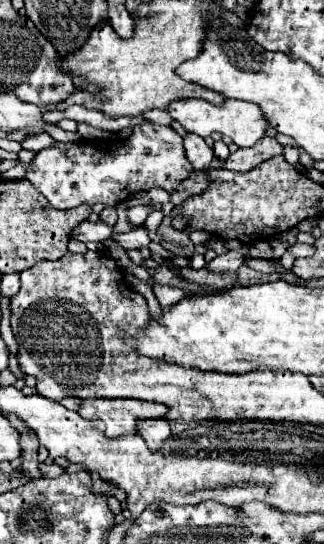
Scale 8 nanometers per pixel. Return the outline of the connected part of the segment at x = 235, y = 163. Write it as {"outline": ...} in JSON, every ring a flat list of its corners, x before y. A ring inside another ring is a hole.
{"outline":[[261,138,253,148,239,148,235,154,231,154,225,160,225,168,247,172,247,170,253,170,257,164,265,162,267,154,273,156,275,152,281,152,275,138],[265,146,269,146,269,148,265,148]]}

